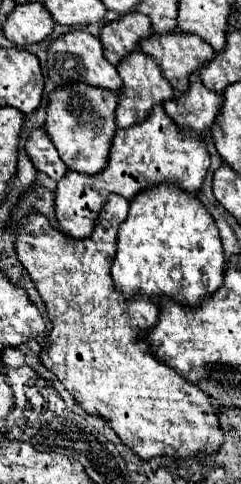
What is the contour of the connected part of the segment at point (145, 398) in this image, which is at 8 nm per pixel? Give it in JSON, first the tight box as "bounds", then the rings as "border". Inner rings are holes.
{"bounds":[16,196,224,462],"border":[[[110,196],[96,220],[94,232],[84,240],[70,238],[68,234],[52,228],[50,222],[36,212],[32,212],[28,220],[20,224],[16,236],[16,254],[36,284],[36,290],[46,304],[48,318],[52,320],[52,332],[40,352],[40,360],[58,376],[80,408],[84,408],[88,414],[102,416],[120,436],[120,440],[140,456],[140,460],[148,462],[156,456],[186,460],[192,456],[216,454],[224,442],[224,430],[220,428],[212,398],[196,384],[190,384],[172,368],[158,362],[150,352],[148,340],[144,338],[144,334],[158,324],[158,304],[148,296],[124,298],[114,290],[110,268],[116,256],[118,228],[128,218],[128,206],[130,202],[126,198]]]}

